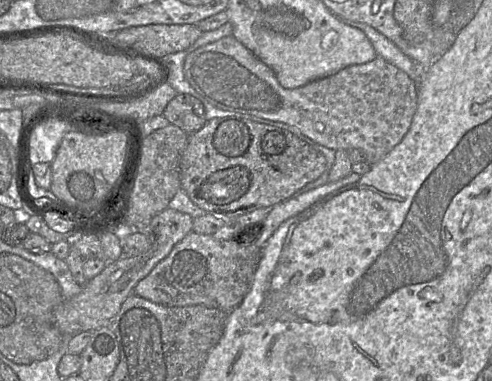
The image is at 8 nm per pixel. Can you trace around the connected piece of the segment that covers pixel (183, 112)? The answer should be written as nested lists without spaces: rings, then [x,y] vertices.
[[[177,94],[165,107],[163,116],[186,133],[200,130],[207,122],[204,105],[190,94]]]

